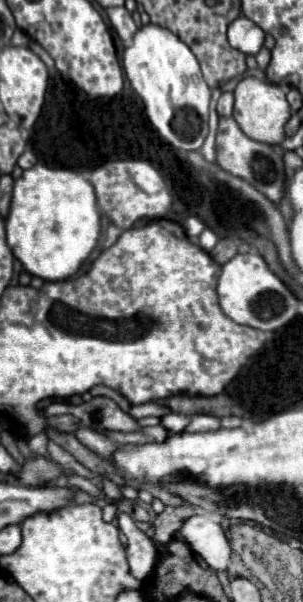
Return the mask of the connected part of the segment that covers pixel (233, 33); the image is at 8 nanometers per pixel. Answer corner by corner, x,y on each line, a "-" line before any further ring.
238,16
238,20
234,20
228,28
228,42
242,54
254,56
264,46
264,32
250,18

